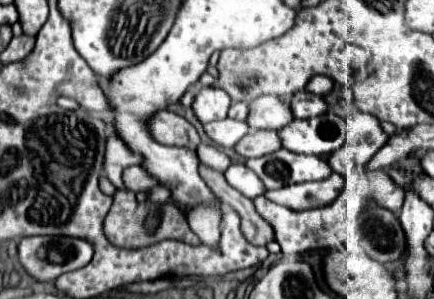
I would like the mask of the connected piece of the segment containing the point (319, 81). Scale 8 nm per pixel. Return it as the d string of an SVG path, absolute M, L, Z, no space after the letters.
M317 74L317 76L313 76L313 78L307 82L305 90L309 90L311 94L321 94L321 96L325 96L325 94L331 92L333 86L335 86L335 82L333 82L329 76Z

